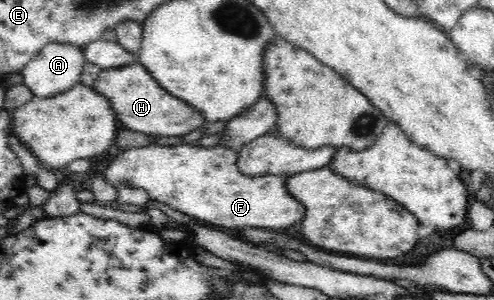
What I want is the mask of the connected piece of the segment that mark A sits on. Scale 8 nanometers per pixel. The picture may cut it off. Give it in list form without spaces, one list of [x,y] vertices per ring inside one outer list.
[[[54,42],[46,44],[20,74],[34,96],[46,98],[79,84],[85,64],[84,48]]]

